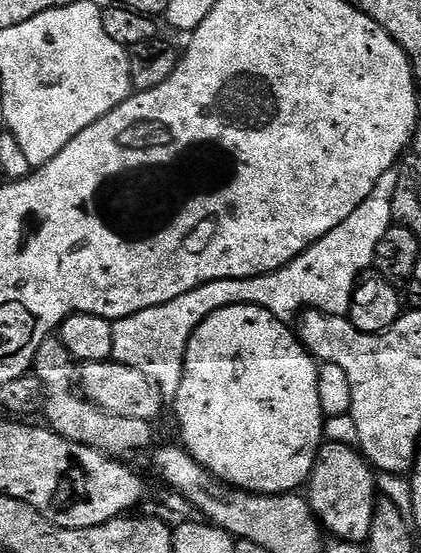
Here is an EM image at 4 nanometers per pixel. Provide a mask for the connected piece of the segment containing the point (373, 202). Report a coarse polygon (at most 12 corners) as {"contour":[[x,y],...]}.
{"contour":[[398,170],[293,262],[114,320],[113,359],[181,389],[217,309],[346,316],[393,226]]}

